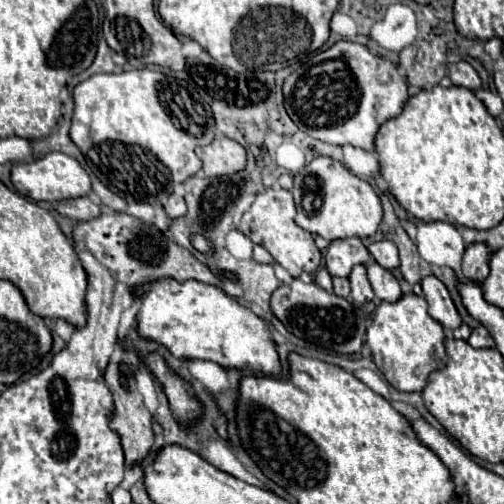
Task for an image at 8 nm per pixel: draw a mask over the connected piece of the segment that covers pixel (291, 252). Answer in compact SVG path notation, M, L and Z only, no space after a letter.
M266 188L256 194L254 204L244 212L238 230L244 236L248 236L254 244L264 246L274 256L274 260L290 272L290 276L298 278L302 272L314 274L320 266L322 254L314 244L312 234L296 226L294 218L296 218L296 206L292 202L292 194L284 188Z

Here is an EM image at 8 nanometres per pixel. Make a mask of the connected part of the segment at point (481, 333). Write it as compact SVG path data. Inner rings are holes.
M484 326L474 328L472 330L472 336L468 338L468 342L474 348L494 348L494 340L492 340L492 336L488 334L488 330Z

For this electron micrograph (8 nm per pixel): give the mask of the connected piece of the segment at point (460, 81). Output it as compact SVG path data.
M464 60L450 62L448 64L448 76L450 76L454 86L464 86L464 88L468 88L472 92L476 92L482 86L480 76L476 74L476 70L468 62L464 62Z

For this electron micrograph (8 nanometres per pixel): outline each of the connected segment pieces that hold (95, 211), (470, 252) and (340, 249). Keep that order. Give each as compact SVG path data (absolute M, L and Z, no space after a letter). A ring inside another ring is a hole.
M70 198L58 202L56 212L70 220L86 220L86 218L96 218L102 212L102 206L94 204L88 198Z
M470 244L466 248L466 254L462 258L462 274L464 278L482 284L482 280L488 276L488 260L490 252L486 244Z
M342 238L330 242L324 260L332 276L348 276L354 266L370 262L372 256L360 238Z

